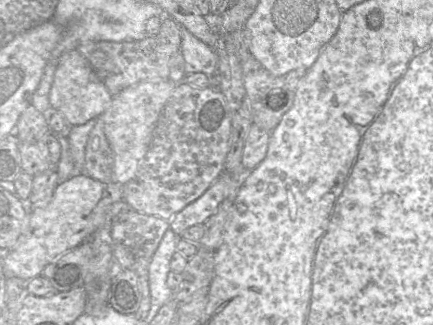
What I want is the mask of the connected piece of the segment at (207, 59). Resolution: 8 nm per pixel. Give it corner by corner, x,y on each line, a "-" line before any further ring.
181,27
181,53
186,74
203,72
210,76
217,72
217,54
213,47

